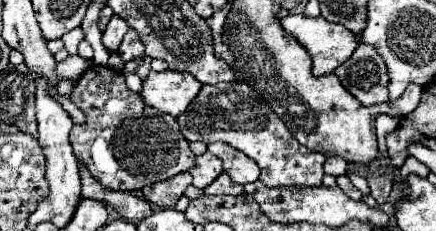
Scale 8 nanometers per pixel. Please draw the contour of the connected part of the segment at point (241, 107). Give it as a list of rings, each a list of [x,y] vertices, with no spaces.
[[[215,84],[203,86],[199,96],[189,104],[189,108],[177,116],[181,132],[189,142],[225,142],[241,152],[245,152],[251,160],[257,162],[261,174],[259,182],[269,188],[313,188],[321,186],[323,180],[323,162],[325,156],[319,152],[311,152],[301,146],[287,126],[279,120],[277,114],[265,104],[247,84]]]

